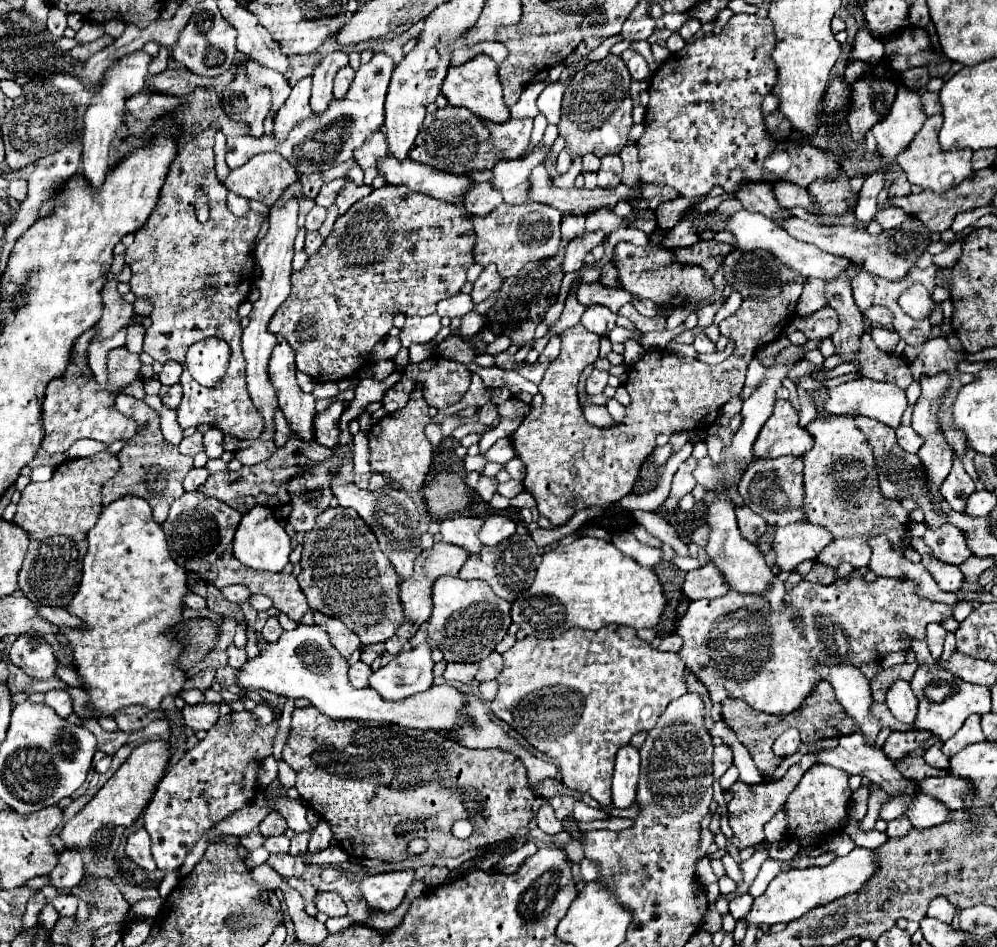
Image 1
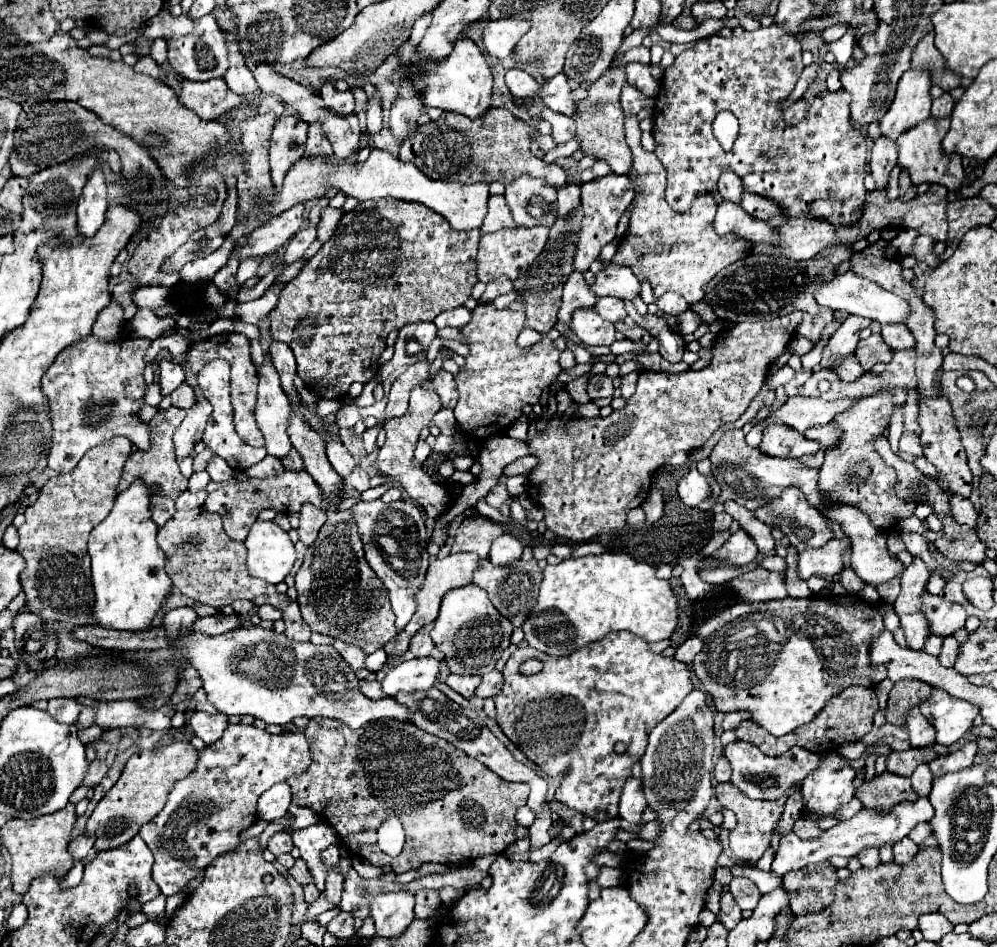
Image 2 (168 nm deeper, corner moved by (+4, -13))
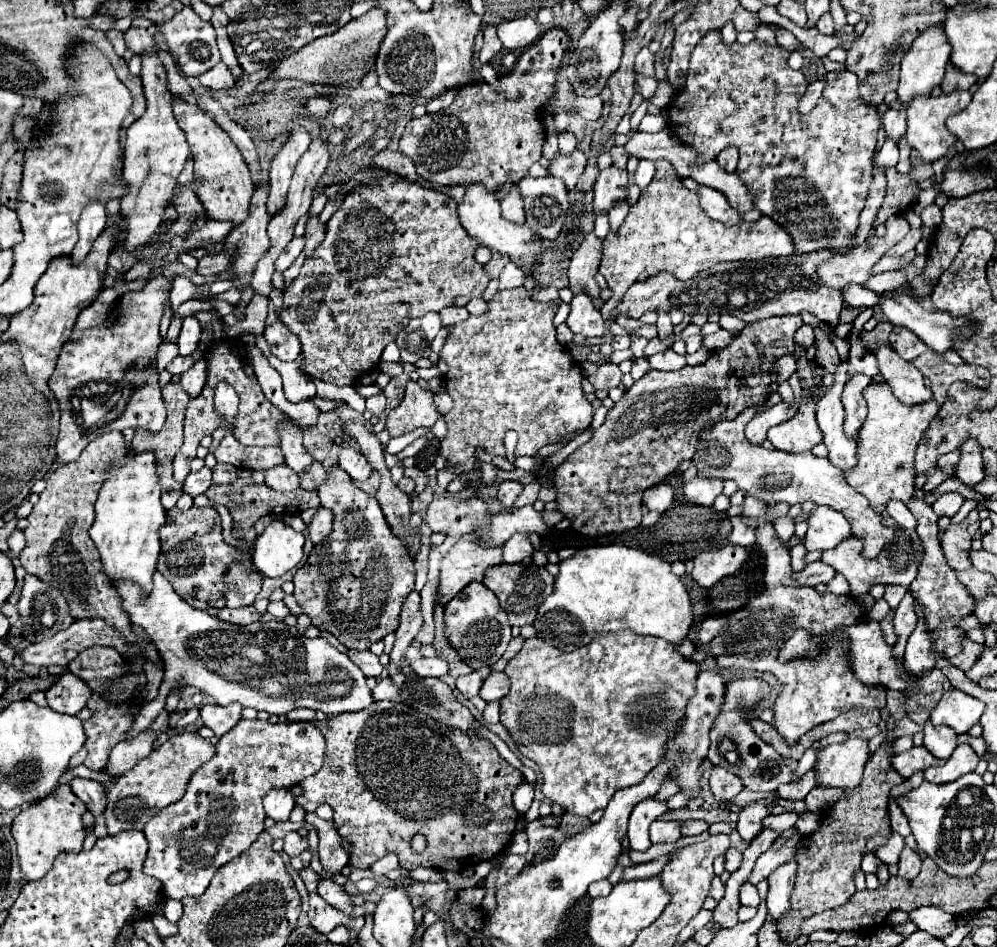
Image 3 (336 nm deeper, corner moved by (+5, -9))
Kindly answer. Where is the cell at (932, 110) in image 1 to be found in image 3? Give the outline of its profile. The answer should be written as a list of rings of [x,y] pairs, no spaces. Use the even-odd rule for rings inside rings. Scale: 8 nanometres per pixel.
[[[951,62],[945,68],[945,78],[941,82],[941,90],[947,92],[955,92],[955,90],[969,90],[973,84],[977,82],[977,76],[973,74],[965,74],[961,70],[957,70]]]

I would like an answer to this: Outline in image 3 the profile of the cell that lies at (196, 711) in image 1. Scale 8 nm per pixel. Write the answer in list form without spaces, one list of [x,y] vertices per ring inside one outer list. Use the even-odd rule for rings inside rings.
[[[205,704],[201,706],[201,718],[205,726],[209,726],[215,736],[223,736],[229,732],[239,720],[241,720],[243,706],[241,704],[229,704],[229,706],[217,706],[217,704]]]

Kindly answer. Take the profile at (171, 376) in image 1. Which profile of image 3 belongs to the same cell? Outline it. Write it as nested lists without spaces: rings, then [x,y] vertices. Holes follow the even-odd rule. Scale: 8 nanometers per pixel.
[[[177,356],[175,360],[169,362],[167,370],[169,370],[171,374],[183,374],[183,372],[187,372],[193,364],[195,364],[195,360],[193,360],[191,356]]]

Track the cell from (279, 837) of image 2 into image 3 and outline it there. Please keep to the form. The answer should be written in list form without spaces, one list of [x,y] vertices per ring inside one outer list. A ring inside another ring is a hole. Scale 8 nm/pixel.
[[[289,832],[287,836],[285,836],[285,846],[283,846],[283,850],[293,858],[293,856],[299,856],[301,852],[305,852],[309,848],[309,844],[307,844],[307,838],[303,838],[299,832]]]

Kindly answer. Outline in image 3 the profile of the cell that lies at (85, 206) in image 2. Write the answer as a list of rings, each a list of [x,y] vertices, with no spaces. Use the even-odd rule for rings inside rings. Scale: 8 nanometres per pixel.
[[[89,202],[79,220],[79,242],[75,244],[73,254],[71,254],[73,262],[83,262],[93,242],[97,240],[97,236],[105,230],[105,224],[107,224],[105,206],[99,202]]]

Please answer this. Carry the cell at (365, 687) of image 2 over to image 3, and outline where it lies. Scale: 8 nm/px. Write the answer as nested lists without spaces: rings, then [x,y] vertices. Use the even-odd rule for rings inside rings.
[[[383,678],[383,680],[377,682],[377,686],[373,688],[373,698],[375,698],[375,700],[393,700],[393,702],[401,702],[399,688],[393,684],[391,678]]]

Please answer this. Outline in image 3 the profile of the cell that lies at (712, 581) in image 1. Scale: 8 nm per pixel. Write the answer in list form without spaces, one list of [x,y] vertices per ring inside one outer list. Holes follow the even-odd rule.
[[[811,562],[803,572],[797,572],[797,580],[801,586],[817,586],[817,584],[827,584],[837,572],[827,566],[825,562]]]

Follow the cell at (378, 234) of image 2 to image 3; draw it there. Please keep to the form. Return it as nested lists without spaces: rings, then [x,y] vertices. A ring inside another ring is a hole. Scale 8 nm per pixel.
[[[397,174],[383,176],[375,184],[357,186],[355,190],[351,190],[345,196],[345,202],[341,204],[341,208],[329,218],[325,240],[319,244],[315,254],[309,260],[305,260],[305,264],[301,266],[301,274],[285,288],[285,308],[283,308],[279,318],[301,340],[303,356],[307,358],[307,366],[305,366],[307,374],[311,374],[311,376],[315,376],[315,378],[319,378],[323,382],[331,382],[331,384],[339,384],[339,386],[355,384],[363,374],[367,374],[367,372],[377,368],[377,362],[381,360],[381,352],[385,350],[385,346],[389,342],[393,342],[397,338],[397,334],[409,324],[409,320],[425,316],[427,312],[441,312],[447,306],[465,306],[469,300],[481,298],[481,294],[485,292],[485,288],[487,288],[491,278],[485,272],[485,268],[475,260],[475,256],[473,256],[475,250],[477,250],[475,238],[469,238],[469,234],[465,234],[463,226],[459,224],[455,200],[451,196],[443,194],[443,192],[437,192],[437,190],[431,190],[431,188],[423,188],[417,182],[401,178]]]

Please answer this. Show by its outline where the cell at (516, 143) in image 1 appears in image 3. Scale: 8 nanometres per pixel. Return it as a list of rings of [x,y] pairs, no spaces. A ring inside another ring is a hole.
[[[575,150],[569,158],[563,158],[563,154],[559,154],[559,158],[555,162],[551,162],[549,174],[563,178],[567,190],[571,190],[577,184],[579,176],[583,174],[585,164],[587,164],[587,156],[581,150]]]

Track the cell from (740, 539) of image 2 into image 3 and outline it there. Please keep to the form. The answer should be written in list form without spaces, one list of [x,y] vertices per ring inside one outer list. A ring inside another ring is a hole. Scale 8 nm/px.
[[[733,544],[719,550],[701,552],[695,558],[695,568],[691,576],[699,586],[711,588],[721,578],[737,572],[745,560],[747,560],[747,550],[743,546],[733,546]]]

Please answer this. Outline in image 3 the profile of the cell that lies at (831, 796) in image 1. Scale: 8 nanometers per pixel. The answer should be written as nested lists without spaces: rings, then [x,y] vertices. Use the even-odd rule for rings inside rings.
[[[849,736],[845,742],[829,744],[819,752],[817,782],[851,790],[861,784],[865,762],[869,760],[869,740]]]

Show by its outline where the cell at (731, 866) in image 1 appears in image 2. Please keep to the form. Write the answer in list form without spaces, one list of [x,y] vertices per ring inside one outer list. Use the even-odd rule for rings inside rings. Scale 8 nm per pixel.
[[[732,878],[732,882],[728,884],[728,892],[734,896],[736,904],[742,910],[754,910],[760,900],[760,890],[748,878]]]

